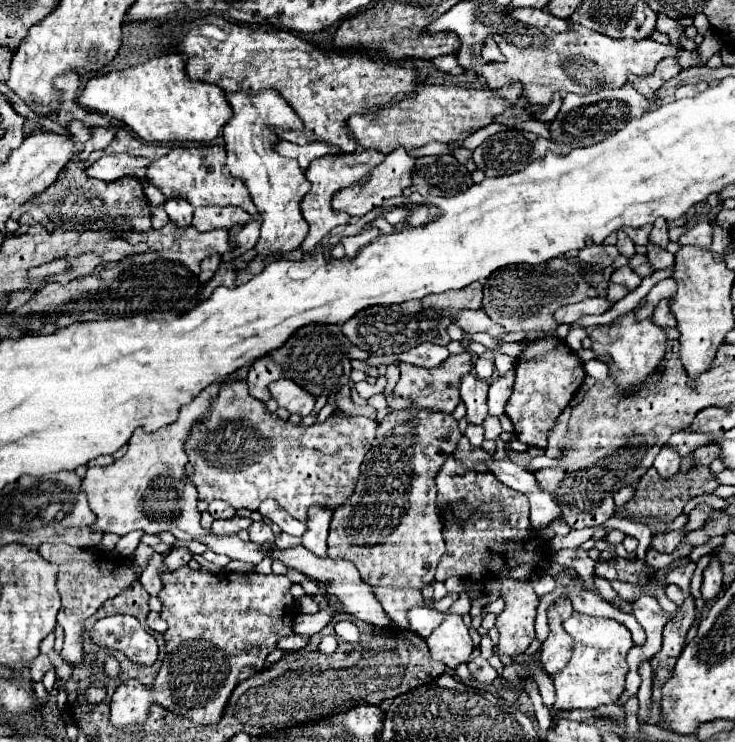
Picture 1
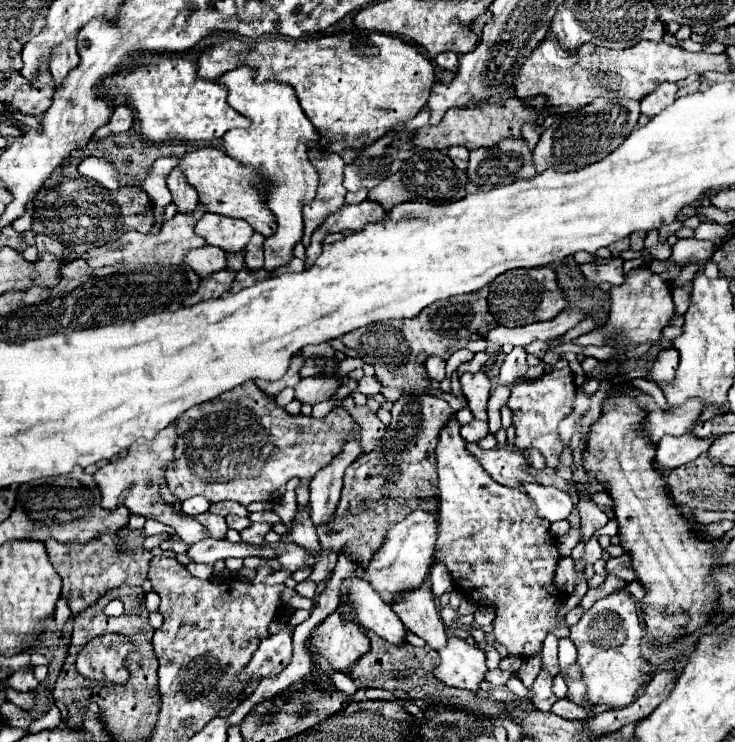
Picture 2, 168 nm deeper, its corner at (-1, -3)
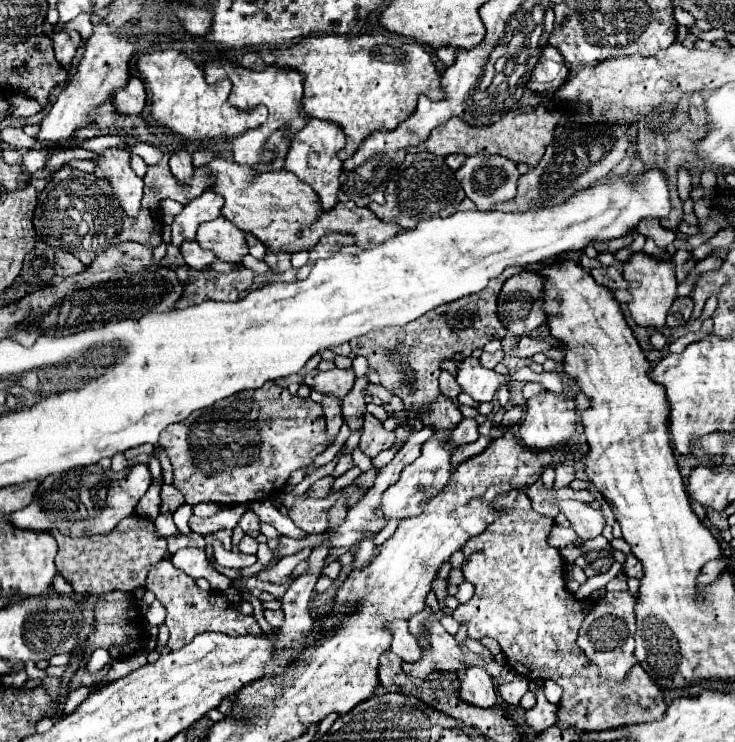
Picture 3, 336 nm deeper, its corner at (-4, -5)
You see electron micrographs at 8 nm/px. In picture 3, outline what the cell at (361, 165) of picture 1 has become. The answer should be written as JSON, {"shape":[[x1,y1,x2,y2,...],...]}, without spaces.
{"shape":[[309,118,303,130,295,134,289,154,285,158,285,170,293,172,299,180,309,184,317,196,321,198,323,210,331,210,337,204,337,190,339,190,339,174,343,168,343,162,337,158,337,153,346,144,345,135,335,122,317,122,315,118]]}

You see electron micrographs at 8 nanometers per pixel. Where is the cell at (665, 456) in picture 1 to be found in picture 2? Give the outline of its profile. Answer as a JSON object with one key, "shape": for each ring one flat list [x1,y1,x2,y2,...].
{"shape":[[690,432,684,436,664,436,656,446,656,462,664,468,676,468,698,458,710,448,710,440,700,440]]}

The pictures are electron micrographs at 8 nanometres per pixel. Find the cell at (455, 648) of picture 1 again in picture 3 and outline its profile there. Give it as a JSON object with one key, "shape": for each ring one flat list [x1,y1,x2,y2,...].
{"shape":[[469,666,461,674,459,698,471,706,491,708,497,704,497,686,487,670,481,666]]}

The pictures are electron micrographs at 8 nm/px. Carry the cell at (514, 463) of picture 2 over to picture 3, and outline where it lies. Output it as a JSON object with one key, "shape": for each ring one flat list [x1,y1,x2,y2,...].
{"shape":[[537,480,535,484,531,484,527,488,521,488,521,492,525,492,531,498,533,510,537,510,539,514,549,516,549,518,555,518,559,514,557,501,573,499,589,503,594,500,594,497,588,490,574,490,569,486,559,490,545,490,541,480]]}

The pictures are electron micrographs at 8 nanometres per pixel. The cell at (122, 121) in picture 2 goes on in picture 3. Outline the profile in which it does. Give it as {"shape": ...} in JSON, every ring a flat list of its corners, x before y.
{"shape":[[131,76,129,82,123,88,119,88,119,92,115,92,115,108,121,114,141,114,145,102,147,102,145,84,137,76]]}

